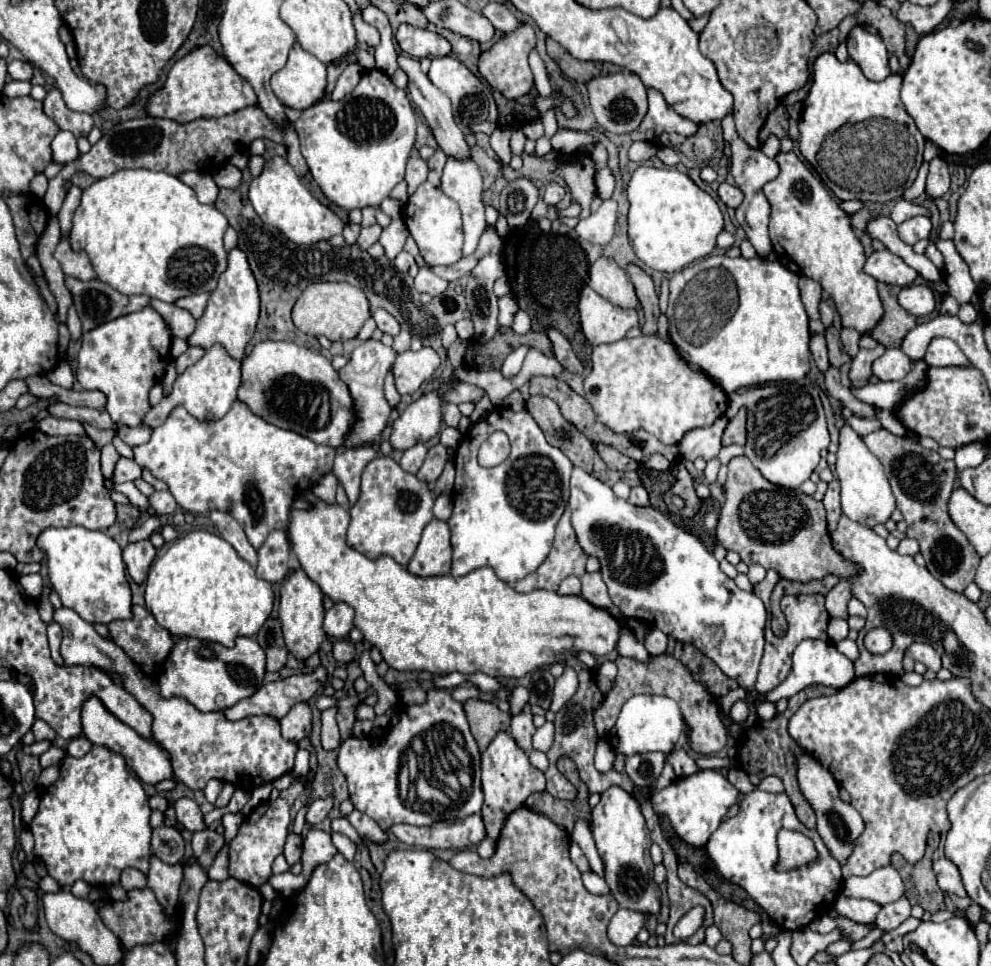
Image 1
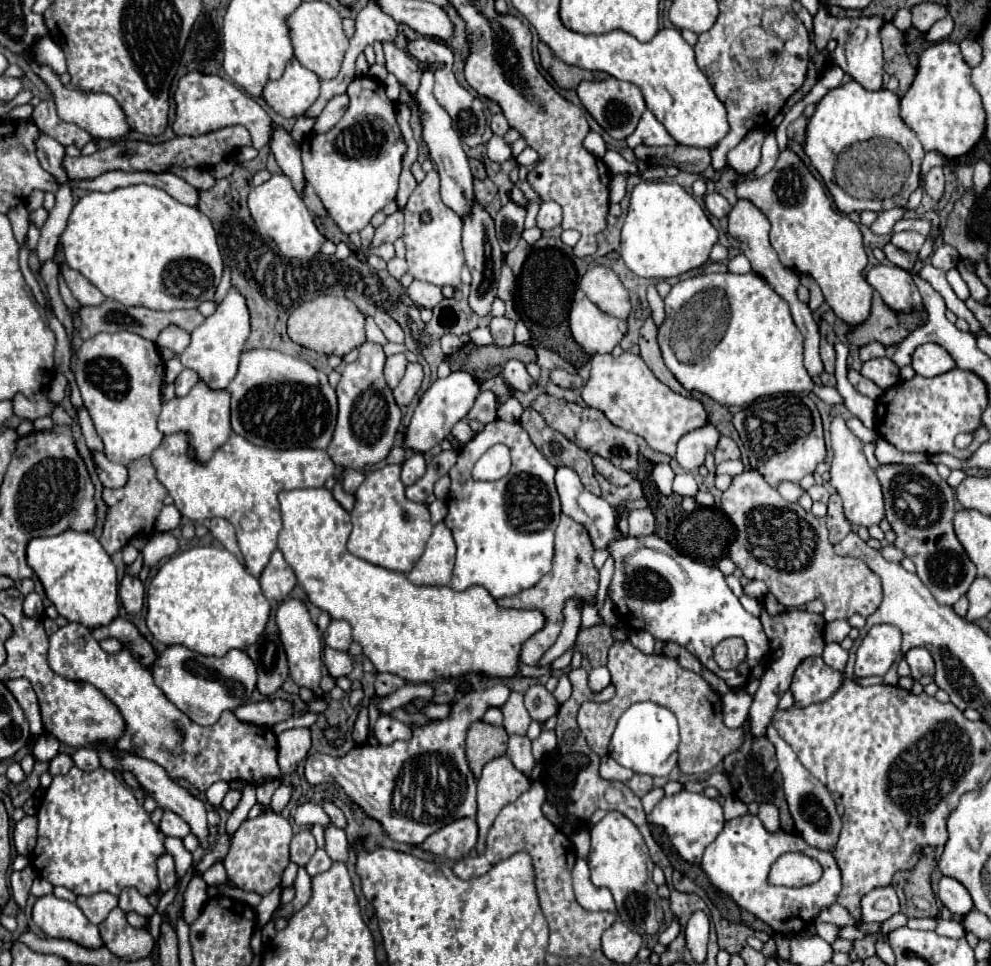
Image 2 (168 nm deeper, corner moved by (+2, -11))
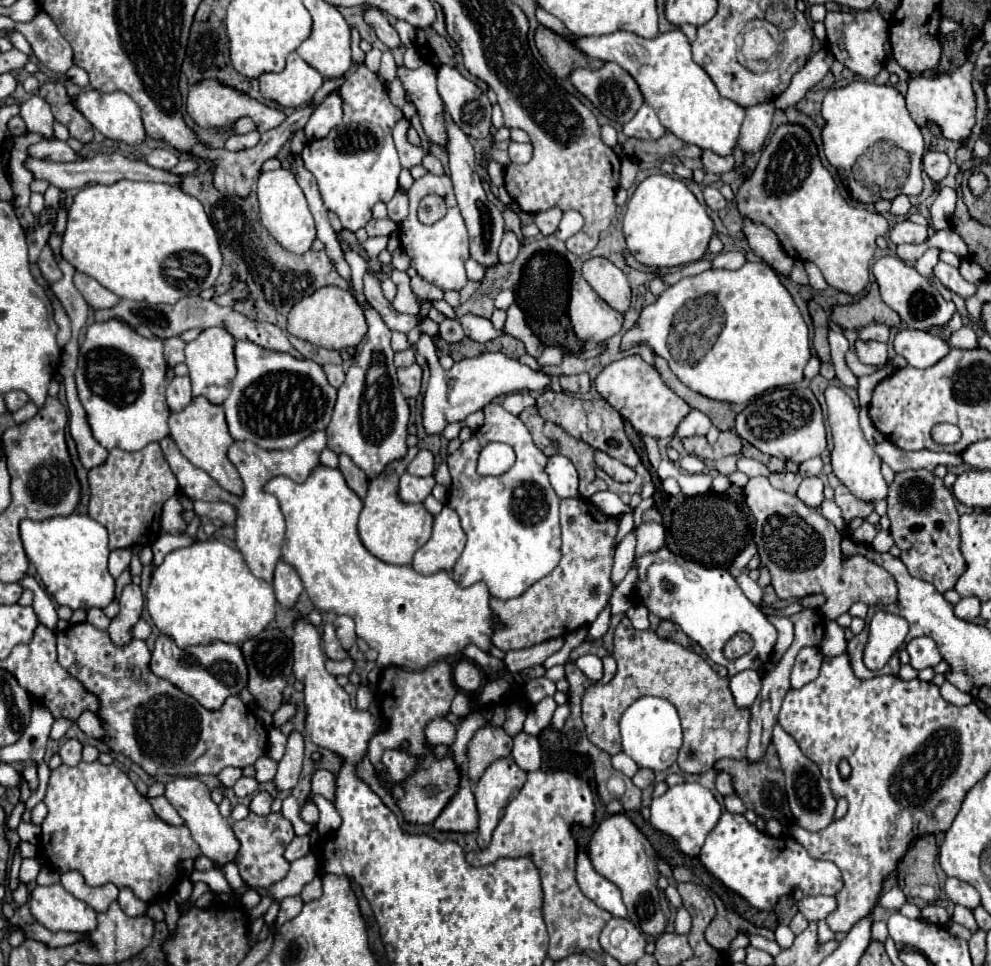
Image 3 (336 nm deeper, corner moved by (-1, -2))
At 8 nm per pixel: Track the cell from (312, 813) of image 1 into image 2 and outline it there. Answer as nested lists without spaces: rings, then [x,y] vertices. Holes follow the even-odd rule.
[[[303,829],[291,841],[291,861],[295,861],[297,865],[307,865],[307,861],[315,853],[315,849],[317,849],[317,845],[315,845],[313,833],[309,829]]]

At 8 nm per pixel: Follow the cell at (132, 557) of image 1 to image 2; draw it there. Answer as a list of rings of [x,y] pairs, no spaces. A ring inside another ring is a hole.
[[[125,575],[119,585],[119,599],[121,599],[123,607],[127,609],[127,613],[141,611],[143,595],[145,595],[145,587],[143,587],[141,579],[133,577],[133,575]]]

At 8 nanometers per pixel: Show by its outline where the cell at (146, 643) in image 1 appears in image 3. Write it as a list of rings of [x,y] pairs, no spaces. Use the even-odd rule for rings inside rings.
[[[90,608],[88,614],[86,614],[86,622],[96,626],[98,630],[106,630],[108,628],[108,616],[100,608]]]

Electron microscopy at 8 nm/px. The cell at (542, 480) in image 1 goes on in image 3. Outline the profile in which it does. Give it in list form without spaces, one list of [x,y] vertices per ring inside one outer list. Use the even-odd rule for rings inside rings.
[[[488,404],[484,408],[484,424],[472,434],[470,440],[462,442],[462,446],[448,456],[448,468],[452,476],[450,486],[450,498],[448,506],[458,512],[462,520],[462,528],[468,536],[468,542],[464,546],[464,552],[456,560],[456,566],[452,570],[452,578],[460,586],[472,586],[474,582],[484,582],[490,590],[490,596],[500,600],[510,600],[522,596],[534,582],[550,574],[558,562],[560,562],[560,520],[558,520],[558,504],[560,498],[556,498],[556,492],[552,490],[548,476],[544,474],[546,456],[536,444],[532,442],[532,436],[528,434],[528,428],[520,422],[518,416],[508,414],[500,404]],[[488,442],[506,442],[516,452],[516,464],[510,468],[510,472],[504,472],[502,476],[480,476],[476,472],[476,460],[480,450]]]

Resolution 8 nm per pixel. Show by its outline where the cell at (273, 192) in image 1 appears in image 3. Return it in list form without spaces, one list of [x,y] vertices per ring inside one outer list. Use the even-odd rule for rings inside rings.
[[[284,168],[274,172],[262,172],[258,178],[256,194],[260,202],[260,220],[266,226],[266,230],[280,242],[280,246],[284,246],[286,250],[294,254],[308,252],[316,238],[316,228],[314,228],[314,218],[308,210],[304,192],[298,186],[294,174]]]

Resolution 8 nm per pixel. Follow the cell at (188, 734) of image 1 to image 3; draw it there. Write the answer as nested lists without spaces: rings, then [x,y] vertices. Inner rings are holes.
[[[84,622],[84,624],[74,624],[74,626],[70,626],[68,630],[58,632],[58,662],[60,662],[62,668],[66,668],[66,670],[84,686],[84,690],[88,690],[90,694],[96,694],[96,698],[98,698],[98,702],[100,702],[100,706],[98,706],[98,718],[100,718],[100,724],[102,724],[102,728],[104,728],[104,736],[102,736],[100,740],[102,740],[112,752],[124,754],[126,758],[130,758],[132,762],[136,762],[136,764],[138,764],[144,772],[148,772],[150,776],[164,776],[164,774],[170,774],[170,776],[218,774],[218,772],[222,772],[222,770],[228,768],[228,766],[236,766],[236,768],[250,766],[250,764],[254,764],[260,756],[266,754],[266,746],[262,744],[262,738],[266,738],[266,730],[262,728],[262,724],[258,722],[258,718],[252,714],[252,710],[250,710],[248,706],[242,704],[242,700],[240,700],[238,696],[228,696],[226,702],[222,704],[222,708],[218,708],[218,710],[206,710],[206,708],[200,706],[192,696],[184,694],[180,688],[176,688],[176,686],[170,684],[168,680],[158,678],[156,674],[150,672],[150,666],[148,666],[148,664],[150,664],[150,650],[148,650],[148,646],[146,646],[144,640],[132,640],[128,646],[116,646],[116,644],[112,644],[112,640],[108,638],[108,632],[98,630],[98,628],[94,628],[92,624],[88,624],[88,622]],[[162,758],[196,758],[196,760],[190,762],[190,764],[178,764],[178,762],[168,762],[168,760],[162,762]]]

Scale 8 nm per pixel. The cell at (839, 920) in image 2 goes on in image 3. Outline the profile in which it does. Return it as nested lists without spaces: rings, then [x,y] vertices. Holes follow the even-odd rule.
[[[804,896],[798,902],[798,910],[804,914],[806,920],[816,922],[824,920],[836,908],[836,900],[830,896]]]

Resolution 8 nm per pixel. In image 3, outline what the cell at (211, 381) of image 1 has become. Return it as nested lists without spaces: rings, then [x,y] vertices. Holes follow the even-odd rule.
[[[194,398],[190,406],[186,406],[182,412],[170,412],[168,418],[170,424],[170,436],[176,442],[178,450],[196,466],[208,472],[226,492],[234,496],[244,494],[244,484],[234,468],[234,464],[228,460],[228,448],[232,446],[232,436],[228,434],[228,426],[224,422],[224,410],[222,406],[212,406],[206,398]]]

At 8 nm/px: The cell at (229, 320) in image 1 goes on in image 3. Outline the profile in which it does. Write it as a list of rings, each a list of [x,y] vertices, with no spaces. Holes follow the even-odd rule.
[[[208,328],[196,340],[186,344],[186,364],[190,368],[192,396],[204,396],[210,404],[222,404],[228,394],[232,380],[236,376],[234,362],[234,338],[224,328]]]

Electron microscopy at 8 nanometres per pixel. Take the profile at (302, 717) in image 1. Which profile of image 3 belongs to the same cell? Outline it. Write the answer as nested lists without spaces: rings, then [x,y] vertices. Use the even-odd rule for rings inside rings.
[[[292,732],[288,738],[286,754],[278,764],[278,772],[274,776],[274,786],[276,790],[292,790],[298,782],[300,770],[302,770],[302,760],[304,760],[304,740],[300,732]]]

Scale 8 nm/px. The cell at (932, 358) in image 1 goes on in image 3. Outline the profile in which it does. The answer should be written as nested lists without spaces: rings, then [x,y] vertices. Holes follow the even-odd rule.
[[[900,328],[894,338],[894,350],[914,368],[930,368],[948,354],[950,346],[938,334]]]

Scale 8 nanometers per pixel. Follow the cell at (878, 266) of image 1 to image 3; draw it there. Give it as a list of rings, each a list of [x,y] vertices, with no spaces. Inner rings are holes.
[[[884,256],[880,260],[876,260],[874,268],[872,268],[876,282],[880,286],[880,296],[882,300],[894,310],[898,312],[902,324],[906,328],[914,328],[914,330],[932,330],[938,326],[944,326],[950,322],[950,318],[956,312],[954,302],[944,300],[940,296],[940,292],[930,284],[928,278],[924,278],[914,266],[908,266],[906,262],[902,262],[900,258],[892,258],[892,256]]]

